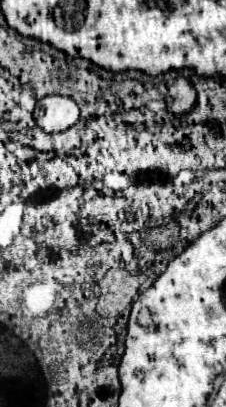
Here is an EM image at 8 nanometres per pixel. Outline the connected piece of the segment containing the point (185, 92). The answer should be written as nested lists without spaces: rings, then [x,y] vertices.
[[[178,77],[172,83],[172,87],[168,89],[168,95],[172,97],[170,113],[174,113],[174,115],[190,113],[196,103],[196,91],[192,89],[192,83],[186,77]]]

